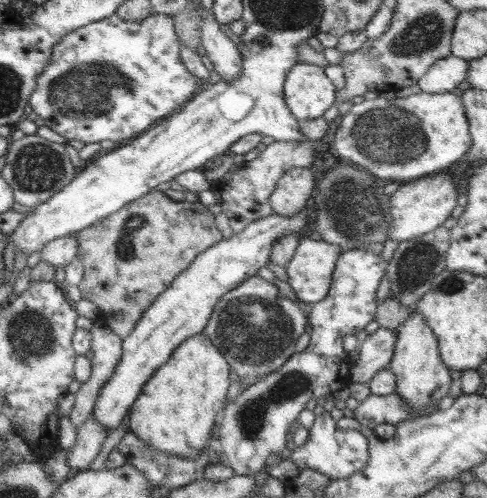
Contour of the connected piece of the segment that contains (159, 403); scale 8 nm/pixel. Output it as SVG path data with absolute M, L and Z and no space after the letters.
M203 332L184 340L164 364L142 387L142 392L129 410L127 430L136 434L144 443L150 444L154 451L171 454L180 458L195 458L201 452L207 452L212 444L212 428L217 422L226 394L231 383L230 366L218 348L204 336Z

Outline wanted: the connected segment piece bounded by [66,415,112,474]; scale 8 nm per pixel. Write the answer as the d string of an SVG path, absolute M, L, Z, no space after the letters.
M92 415L78 425L76 429L76 444L66 452L71 474L89 469L89 465L100 453L104 440L112 430L106 429Z

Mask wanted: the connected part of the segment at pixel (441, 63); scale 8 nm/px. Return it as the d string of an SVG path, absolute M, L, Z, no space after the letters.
M450 55L436 60L417 83L422 92L442 94L458 87L463 80L466 80L466 71L468 62Z

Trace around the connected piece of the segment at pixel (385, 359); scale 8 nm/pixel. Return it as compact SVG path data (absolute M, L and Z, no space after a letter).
M379 327L360 342L357 362L350 367L350 382L368 385L379 370L390 368L396 338L395 331Z

